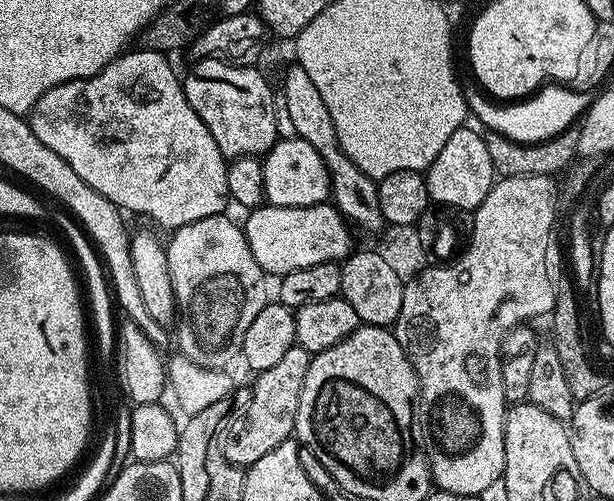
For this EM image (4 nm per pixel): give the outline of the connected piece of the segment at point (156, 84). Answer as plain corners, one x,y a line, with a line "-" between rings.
140,48
128,50
112,61
111,64
101,69
95,76
64,82
61,85
56,85
55,88
48,89
34,104
27,119
39,141
66,160
67,164
75,170
75,173
91,188
97,190
99,194
105,196
122,211
128,212
129,210
143,214
155,223
167,228
166,230
174,230
194,223
195,220
224,213
227,210
227,204
230,205
231,199
227,188
226,168
228,161
219,152
219,146
216,144
215,138
211,136
211,132
208,131
206,124
199,119
198,113
191,108
191,104
187,103
180,75
175,74
166,58
168,57
162,51
142,50

